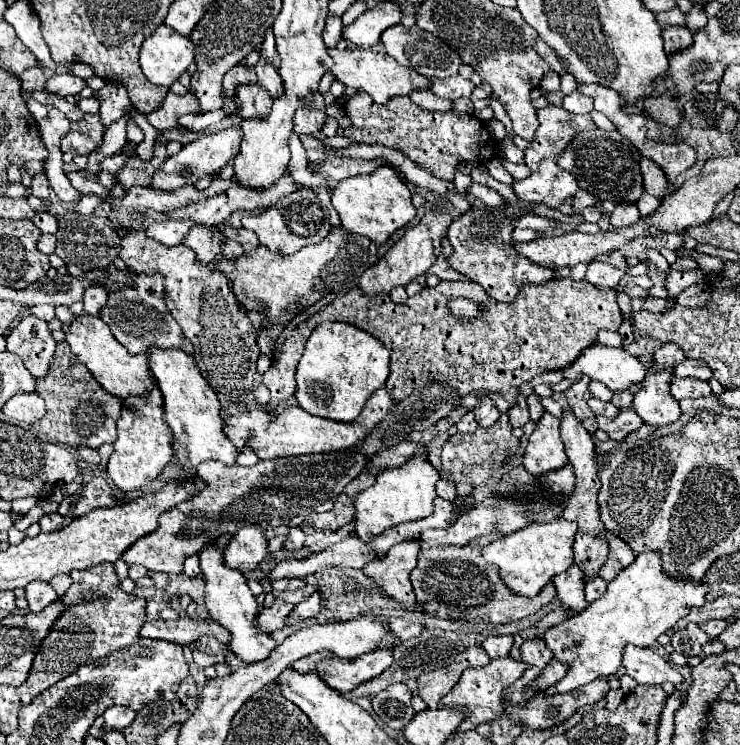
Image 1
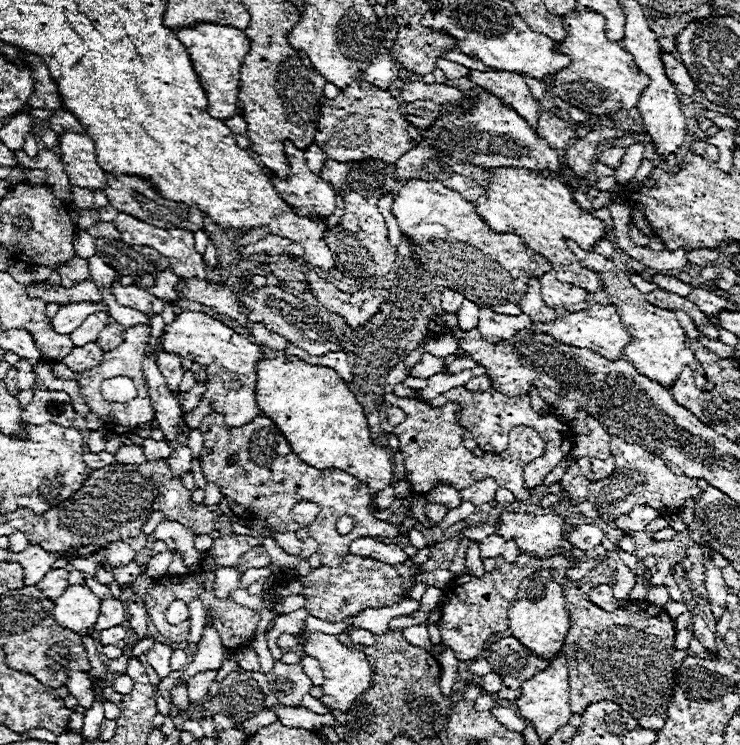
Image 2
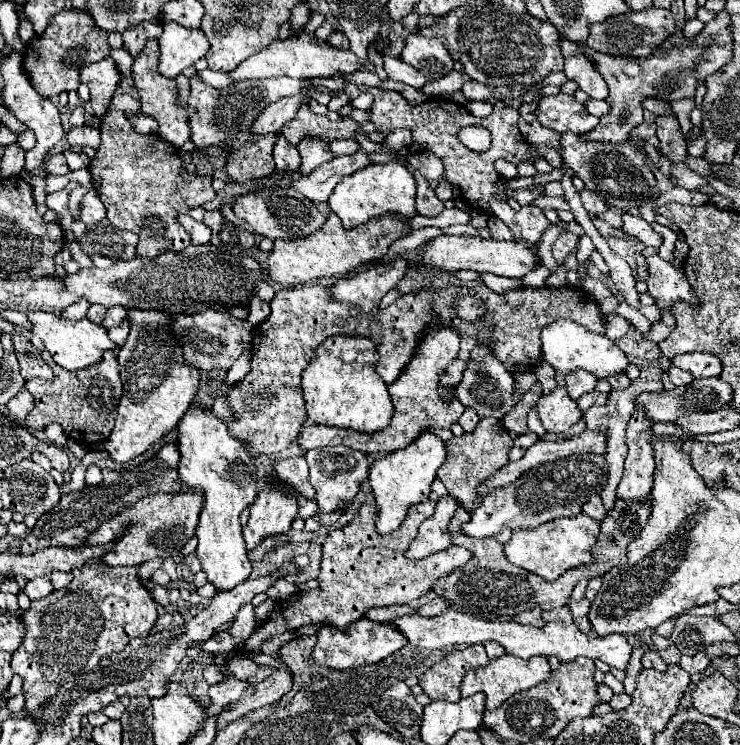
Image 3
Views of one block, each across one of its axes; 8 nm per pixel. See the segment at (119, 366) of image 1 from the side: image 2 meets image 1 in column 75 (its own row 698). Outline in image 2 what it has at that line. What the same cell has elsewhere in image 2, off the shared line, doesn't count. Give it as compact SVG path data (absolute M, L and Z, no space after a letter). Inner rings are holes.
M302 626L300 628L300 636L302 638L306 636L304 642L302 642L302 650L306 654L310 654L312 658L316 658L320 668L322 668L322 672L324 672L324 684L322 684L322 692L324 694L322 694L320 702L328 704L330 708L338 708L338 710L346 712L350 708L350 704L354 702L354 698L360 696L370 686L372 668L370 668L368 658L362 652L358 652L358 650L348 650L332 634L322 634L322 632L304 634L304 626Z

